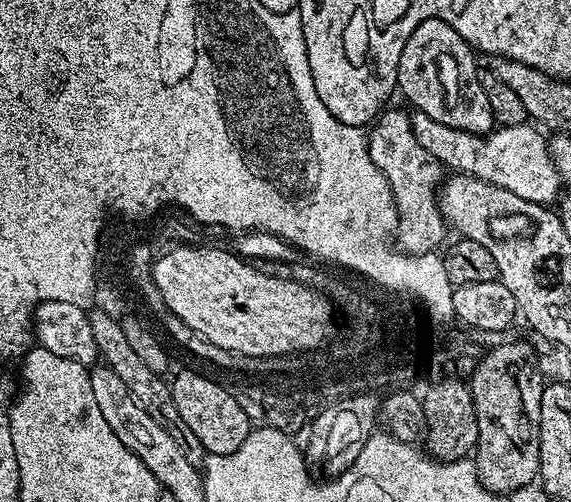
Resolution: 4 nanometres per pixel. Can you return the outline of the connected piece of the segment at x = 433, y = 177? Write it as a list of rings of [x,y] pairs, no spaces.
[[[382,111],[367,132],[369,157],[391,186],[397,207],[396,235],[401,236],[400,251],[406,254],[432,252],[447,233],[447,225],[439,207],[439,185],[442,183],[443,165],[419,146],[415,138],[410,113]]]

